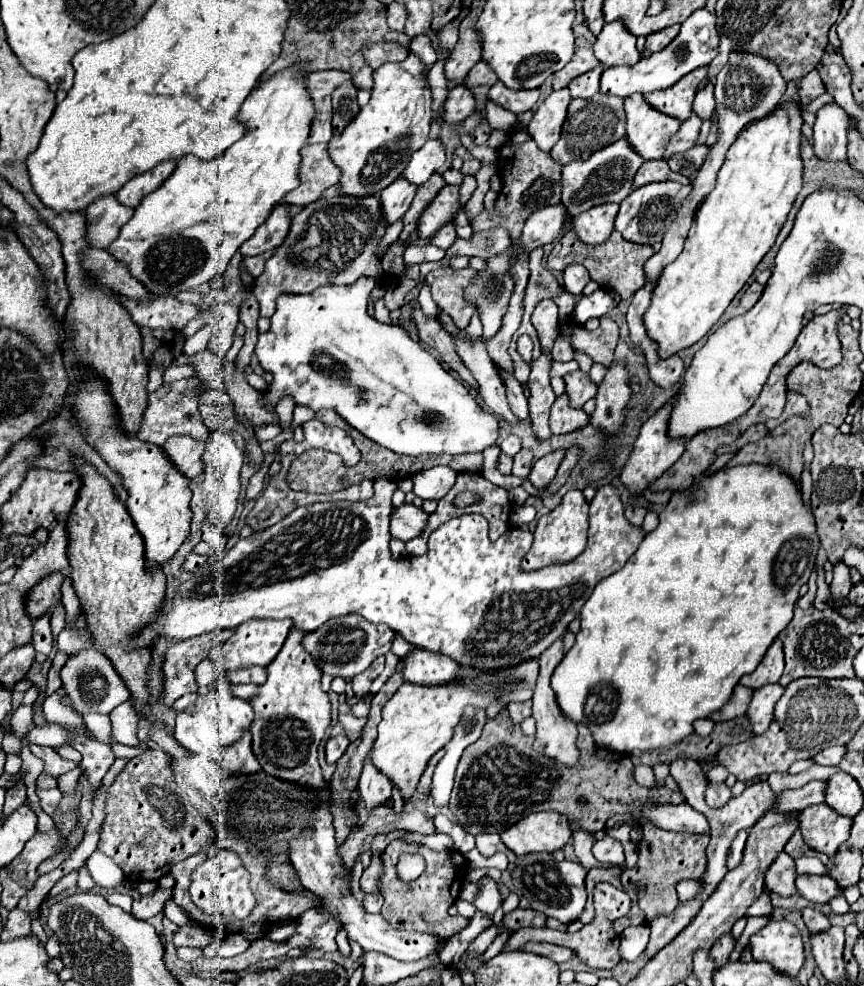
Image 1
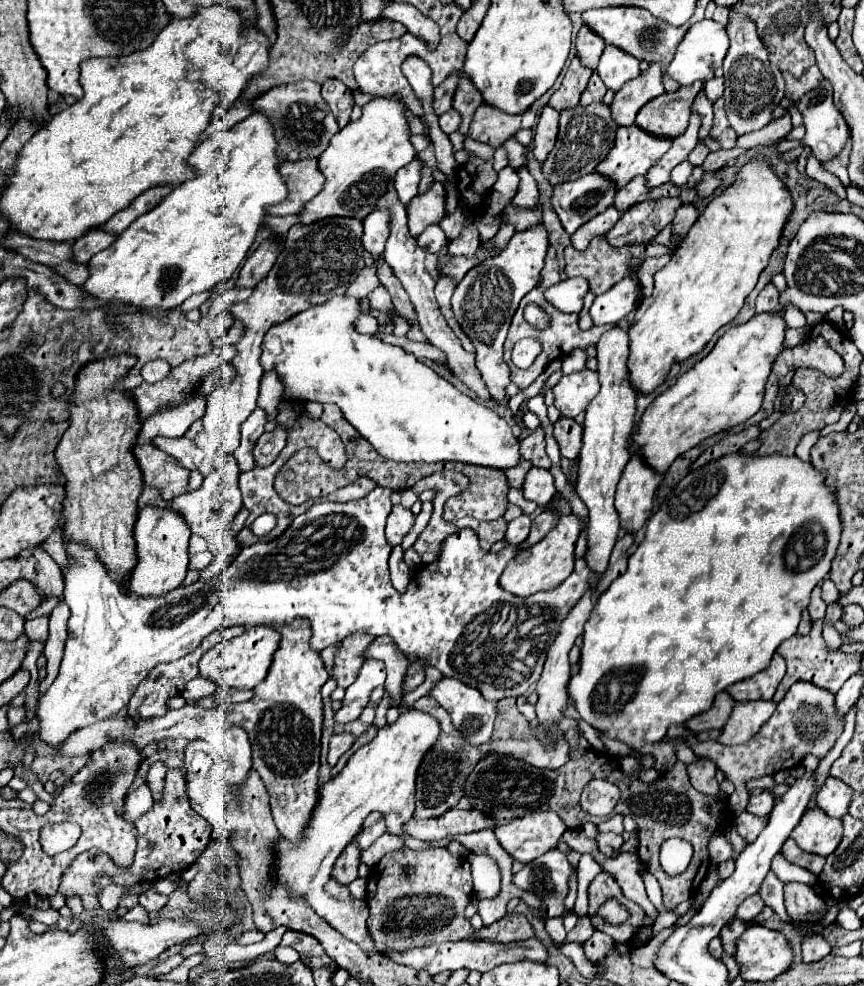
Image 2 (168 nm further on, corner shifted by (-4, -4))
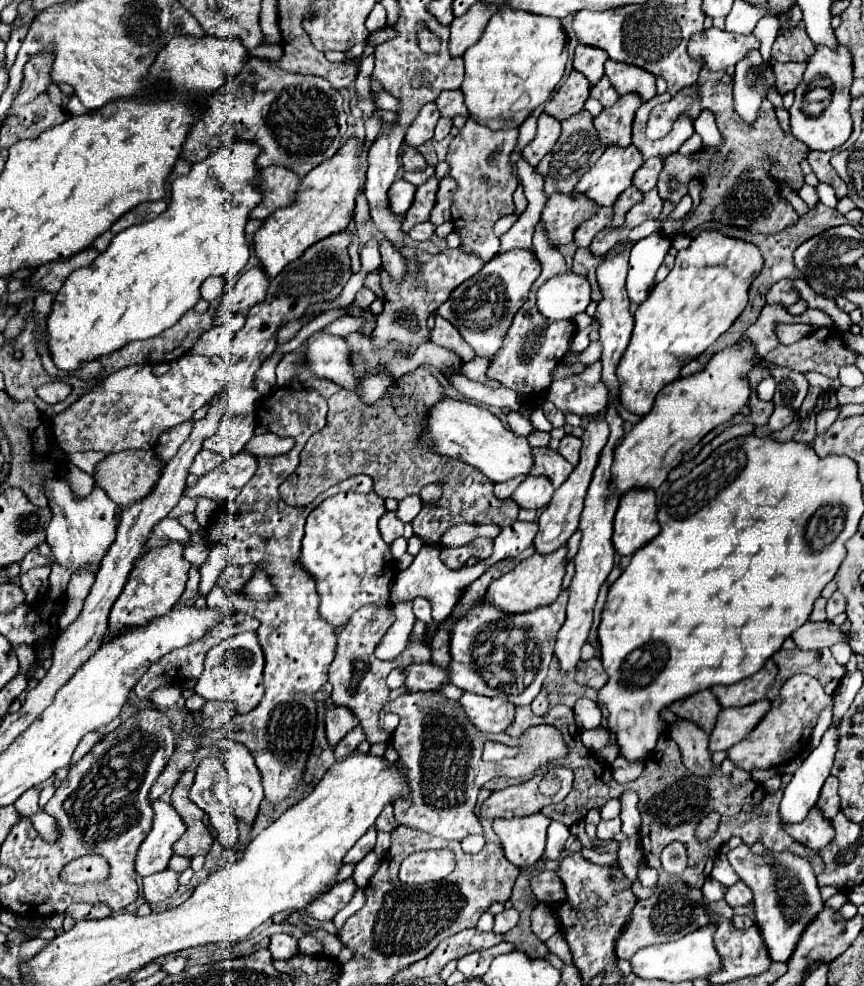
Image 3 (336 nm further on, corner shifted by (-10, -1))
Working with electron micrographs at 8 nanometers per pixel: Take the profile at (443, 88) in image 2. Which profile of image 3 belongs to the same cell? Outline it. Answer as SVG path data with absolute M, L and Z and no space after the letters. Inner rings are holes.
M435 102L431 104L425 104L417 118L413 120L413 124L407 128L407 134L405 134L405 142L413 148L425 144L427 140L433 138L433 130L435 130L435 124L437 124L439 116L435 116Z

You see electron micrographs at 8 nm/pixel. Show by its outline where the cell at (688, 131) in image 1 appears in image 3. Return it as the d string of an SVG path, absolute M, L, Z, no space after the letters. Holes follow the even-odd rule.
M645 160L643 166L633 174L633 186L639 192L649 192L657 186L657 176L663 168L663 160Z

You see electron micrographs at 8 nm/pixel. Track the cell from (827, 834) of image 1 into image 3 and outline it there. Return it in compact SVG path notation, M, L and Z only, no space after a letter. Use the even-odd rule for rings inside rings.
M813 806L807 812L807 818L799 824L785 824L785 832L789 836L793 836L797 842L813 848L813 850L821 850L825 848L831 840L835 830L831 828L831 822L823 818L823 814L817 810L817 806Z

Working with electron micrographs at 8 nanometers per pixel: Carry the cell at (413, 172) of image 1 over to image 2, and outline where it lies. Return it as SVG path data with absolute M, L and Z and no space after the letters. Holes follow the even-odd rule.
M415 157L411 163L401 167L401 171L397 171L395 189L397 189L397 195L399 195L401 203L407 205L417 195L417 187L419 187L419 181L421 181L423 165L425 163L419 157Z

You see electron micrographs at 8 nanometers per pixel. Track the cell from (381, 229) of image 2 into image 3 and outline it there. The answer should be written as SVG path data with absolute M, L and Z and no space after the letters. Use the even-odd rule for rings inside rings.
M377 240L363 244L359 250L359 256L361 256L361 266L365 272L375 272L381 268L381 256L379 256Z

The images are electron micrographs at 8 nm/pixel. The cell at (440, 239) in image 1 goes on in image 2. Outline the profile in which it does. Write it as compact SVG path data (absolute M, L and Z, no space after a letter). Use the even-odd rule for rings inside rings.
M433 225L433 227L427 227L421 237L417 237L417 243L425 249L425 251L431 251L431 253L439 253L441 247L447 245L447 237L445 237L445 231L439 227L439 225Z

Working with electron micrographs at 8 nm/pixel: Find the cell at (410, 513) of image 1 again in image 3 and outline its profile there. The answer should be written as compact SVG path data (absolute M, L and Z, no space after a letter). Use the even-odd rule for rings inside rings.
M385 512L381 518L379 518L379 532L381 532L381 538L391 544L395 538L403 536L403 524L397 520L395 512Z

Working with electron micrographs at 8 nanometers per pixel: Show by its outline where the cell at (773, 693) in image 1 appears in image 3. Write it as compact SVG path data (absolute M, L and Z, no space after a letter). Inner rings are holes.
M759 700L743 708L723 708L709 734L709 750L729 750L733 744L743 740L751 728L755 728L755 724L765 716L769 708L769 700Z

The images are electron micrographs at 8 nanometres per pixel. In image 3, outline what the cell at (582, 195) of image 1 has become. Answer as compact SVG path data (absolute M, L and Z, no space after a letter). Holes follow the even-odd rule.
M551 196L541 212L541 222L551 246L559 248L563 244L569 244L573 240L575 228L583 220L593 216L597 208L597 204L591 204L591 200L583 200L583 196Z

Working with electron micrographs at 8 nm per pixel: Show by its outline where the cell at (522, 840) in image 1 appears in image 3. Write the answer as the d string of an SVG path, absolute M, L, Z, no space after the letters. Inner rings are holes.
M541 812L521 818L497 818L493 820L493 830L503 844L505 858L517 868L533 866L545 850L547 824L551 820Z

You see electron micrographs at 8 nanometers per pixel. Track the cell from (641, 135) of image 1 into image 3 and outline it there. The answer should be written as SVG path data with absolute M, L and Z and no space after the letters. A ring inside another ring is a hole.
M607 148L597 164L585 172L571 196L587 196L597 206L613 206L617 196L631 186L631 176L641 168L643 156L631 148Z

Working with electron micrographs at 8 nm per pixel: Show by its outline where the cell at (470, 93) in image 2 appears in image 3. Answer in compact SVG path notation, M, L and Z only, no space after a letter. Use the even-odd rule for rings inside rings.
M451 90L451 92L441 92L439 98L435 100L439 116L443 118L453 118L457 114L467 116L467 108L463 108L463 94L459 90Z

